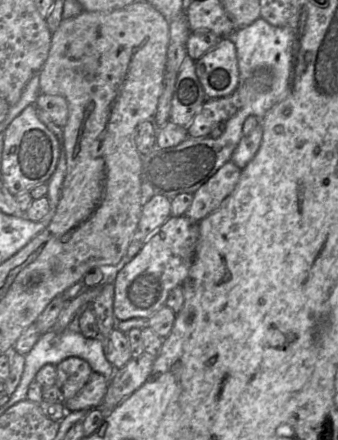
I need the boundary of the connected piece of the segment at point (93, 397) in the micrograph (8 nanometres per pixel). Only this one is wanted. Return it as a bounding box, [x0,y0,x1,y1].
[62,371,108,411]

